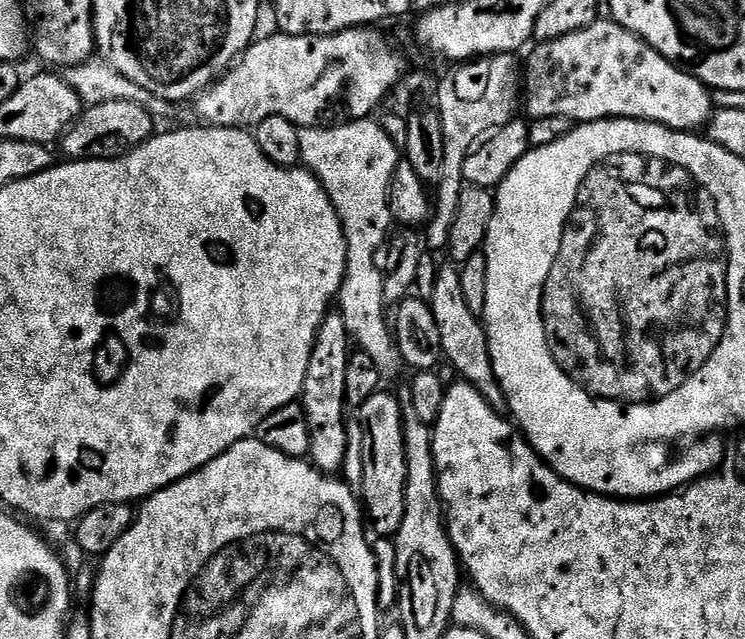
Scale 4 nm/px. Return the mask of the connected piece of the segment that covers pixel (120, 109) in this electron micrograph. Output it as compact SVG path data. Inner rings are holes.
M132 101L108 102L94 105L81 115L80 119L67 129L63 137L64 152L73 160L116 160L130 149L137 148L152 139L153 126L150 114Z

